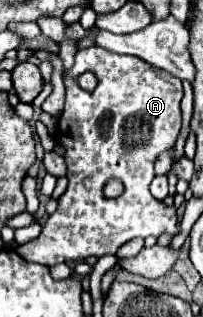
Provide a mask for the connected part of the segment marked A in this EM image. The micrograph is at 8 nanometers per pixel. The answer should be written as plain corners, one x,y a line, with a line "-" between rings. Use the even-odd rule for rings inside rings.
90,46
86,50
76,52
74,66
68,70
66,78
66,106
58,120
58,144
66,148
66,166
68,166
68,188
58,200
56,212
46,220
40,236
24,246
18,246
16,252
28,260
44,266
54,266
68,260
84,260
88,256
106,256
116,254
116,250
132,238
160,236
162,232
178,234
178,218
176,208
166,208
160,200
152,198
150,182
154,174
154,160
160,152
174,146
180,134
180,100
182,100
182,82
160,70
152,64
144,62
136,56
122,56
102,50
98,46
-
82,72
92,72
98,78
98,86
94,92
86,92
76,86
74,78
-
108,180
120,180
124,184
124,192
118,198
106,198
104,186

